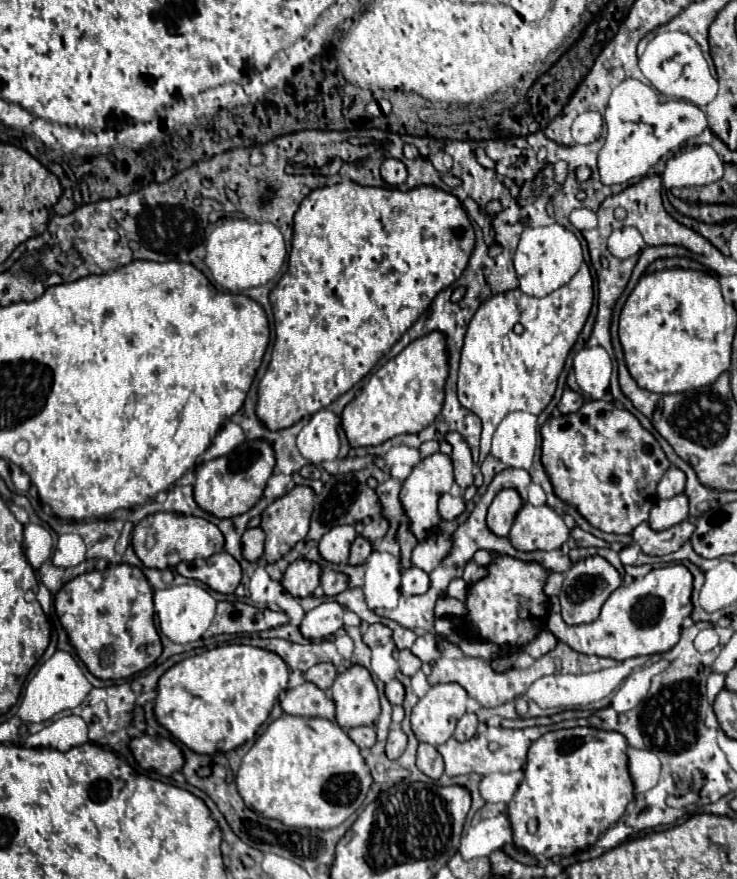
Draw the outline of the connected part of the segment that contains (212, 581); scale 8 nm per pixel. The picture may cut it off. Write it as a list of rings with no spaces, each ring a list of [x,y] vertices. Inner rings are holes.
[[[227,551],[215,553],[209,559],[195,559],[179,563],[177,571],[183,577],[197,579],[219,593],[233,593],[241,581],[241,565]]]

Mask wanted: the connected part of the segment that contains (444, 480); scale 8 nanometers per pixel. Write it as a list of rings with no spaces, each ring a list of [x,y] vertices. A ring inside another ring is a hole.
[[[437,451],[429,457],[425,457],[415,469],[413,473],[405,479],[403,489],[401,489],[401,503],[405,507],[405,513],[409,517],[411,523],[411,531],[415,533],[415,537],[419,541],[423,541],[433,529],[437,529],[441,517],[437,513],[437,501],[441,497],[441,493],[447,493],[453,485],[453,465],[451,465],[451,457]]]

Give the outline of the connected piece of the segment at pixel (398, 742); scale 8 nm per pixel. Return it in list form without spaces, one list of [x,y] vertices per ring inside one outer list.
[[[393,729],[389,733],[389,739],[387,739],[387,757],[389,759],[401,757],[405,747],[407,747],[407,735],[401,729]]]

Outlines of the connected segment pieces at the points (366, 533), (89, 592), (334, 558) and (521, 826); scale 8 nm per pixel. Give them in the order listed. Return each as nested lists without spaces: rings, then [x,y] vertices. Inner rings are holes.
[[[379,515],[379,517],[373,517],[369,523],[365,523],[365,529],[363,529],[363,537],[367,537],[369,541],[377,541],[377,539],[383,539],[385,533],[389,529],[389,521]]]
[[[121,563],[71,579],[55,595],[55,611],[77,655],[99,679],[131,677],[155,663],[163,651],[153,619],[153,589],[139,567]]]
[[[337,525],[335,529],[327,531],[319,541],[319,551],[323,559],[327,559],[329,563],[347,563],[349,547],[355,537],[357,531],[353,525]]]
[[[573,727],[549,731],[539,741],[535,741],[527,755],[525,779],[509,801],[509,821],[513,827],[513,841],[519,849],[535,857],[569,857],[575,851],[589,849],[597,843],[601,833],[613,827],[625,813],[627,803],[633,799],[633,781],[627,767],[627,739],[615,731],[601,731],[591,727]],[[531,817],[539,819],[539,829],[535,835],[527,831],[527,821]]]

